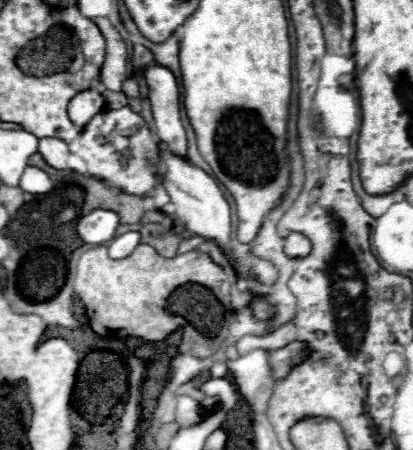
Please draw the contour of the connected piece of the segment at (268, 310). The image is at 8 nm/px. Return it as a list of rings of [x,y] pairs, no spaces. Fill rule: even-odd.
[[[260,296],[254,300],[252,310],[254,310],[254,316],[256,316],[258,320],[268,320],[270,316],[274,316],[274,314],[276,314],[276,306],[274,306],[274,304],[270,304],[270,302],[266,302],[266,300],[264,300],[264,298],[260,298]]]

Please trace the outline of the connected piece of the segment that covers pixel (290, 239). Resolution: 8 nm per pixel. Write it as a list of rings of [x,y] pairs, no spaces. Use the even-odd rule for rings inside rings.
[[[288,234],[286,236],[286,246],[284,246],[284,252],[288,256],[308,256],[312,250],[312,242],[308,242],[308,238],[304,234]]]

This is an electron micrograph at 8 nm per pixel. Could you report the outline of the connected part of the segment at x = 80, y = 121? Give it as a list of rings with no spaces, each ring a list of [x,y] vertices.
[[[84,90],[76,94],[68,104],[68,116],[74,126],[84,128],[100,110],[104,108],[104,98],[96,90]]]

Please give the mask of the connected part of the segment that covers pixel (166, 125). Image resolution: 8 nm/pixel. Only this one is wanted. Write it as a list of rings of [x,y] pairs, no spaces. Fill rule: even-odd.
[[[150,66],[146,70],[148,98],[152,102],[152,116],[158,138],[176,156],[186,158],[186,132],[180,122],[180,94],[174,74],[164,66]]]

